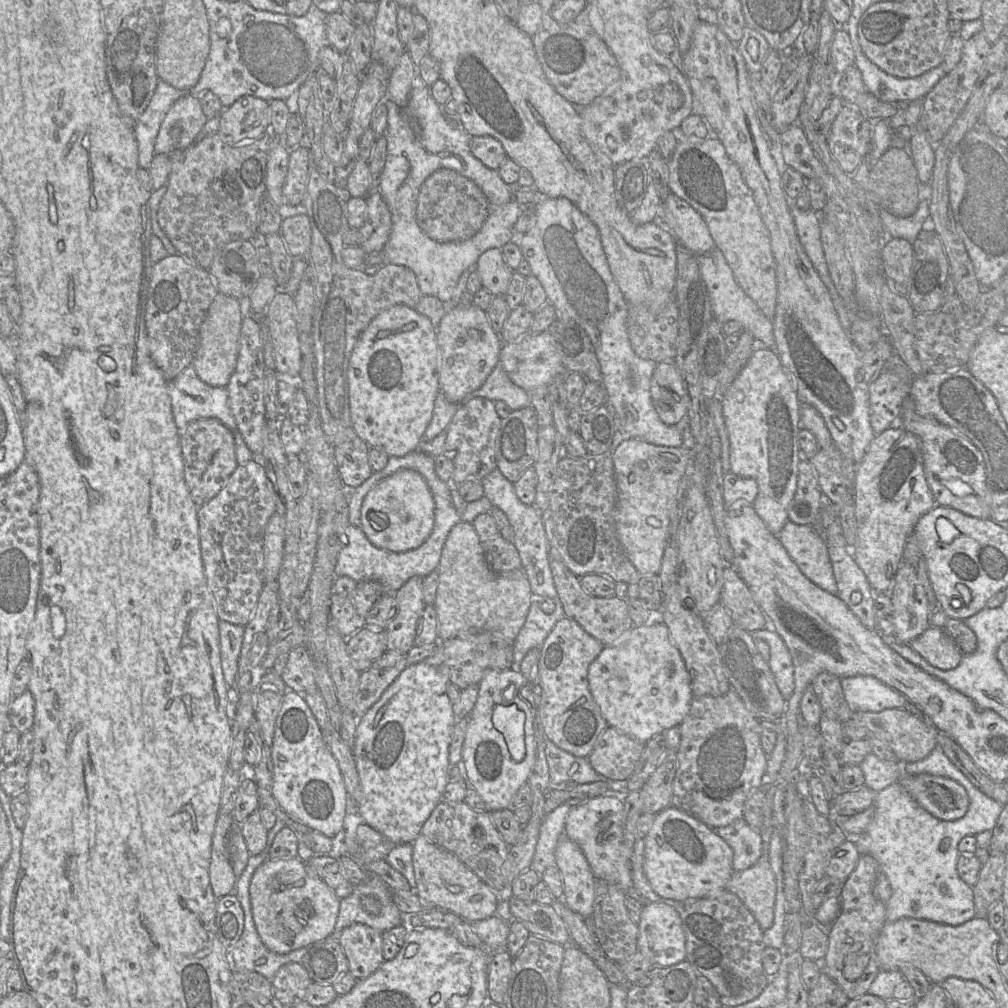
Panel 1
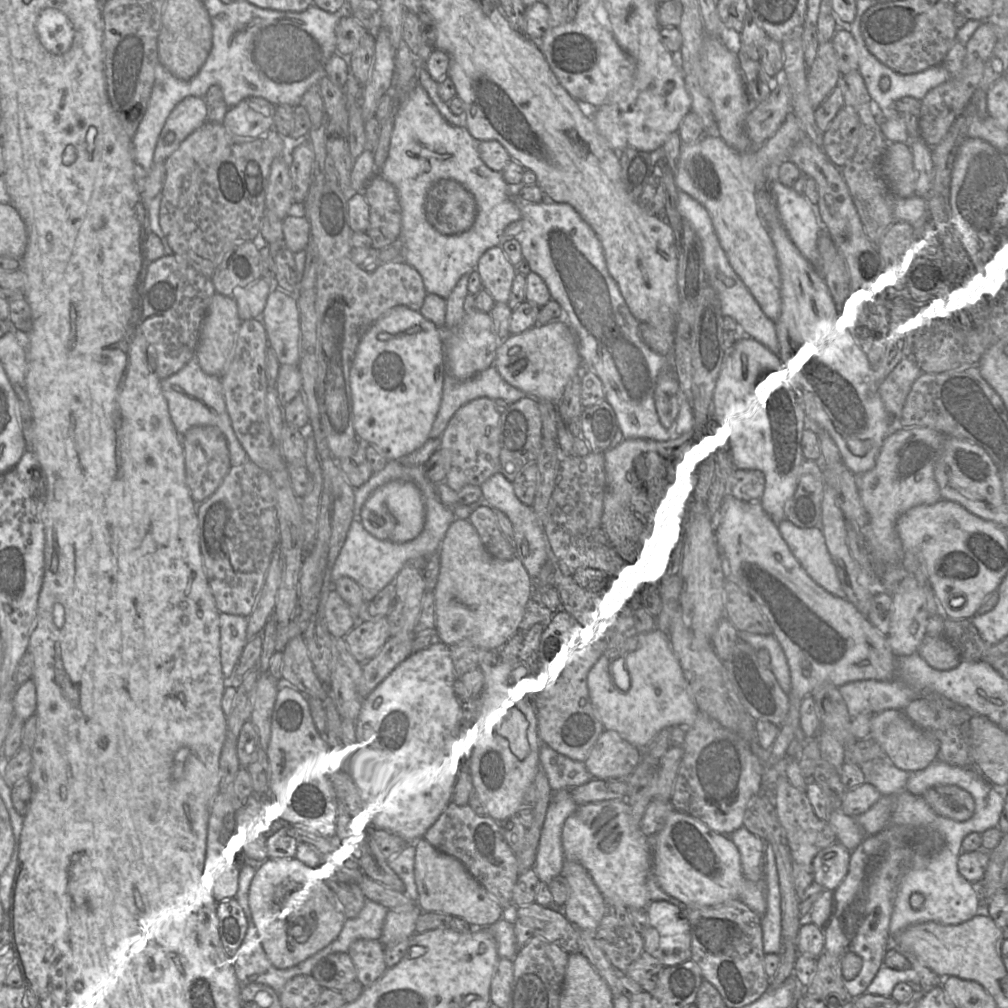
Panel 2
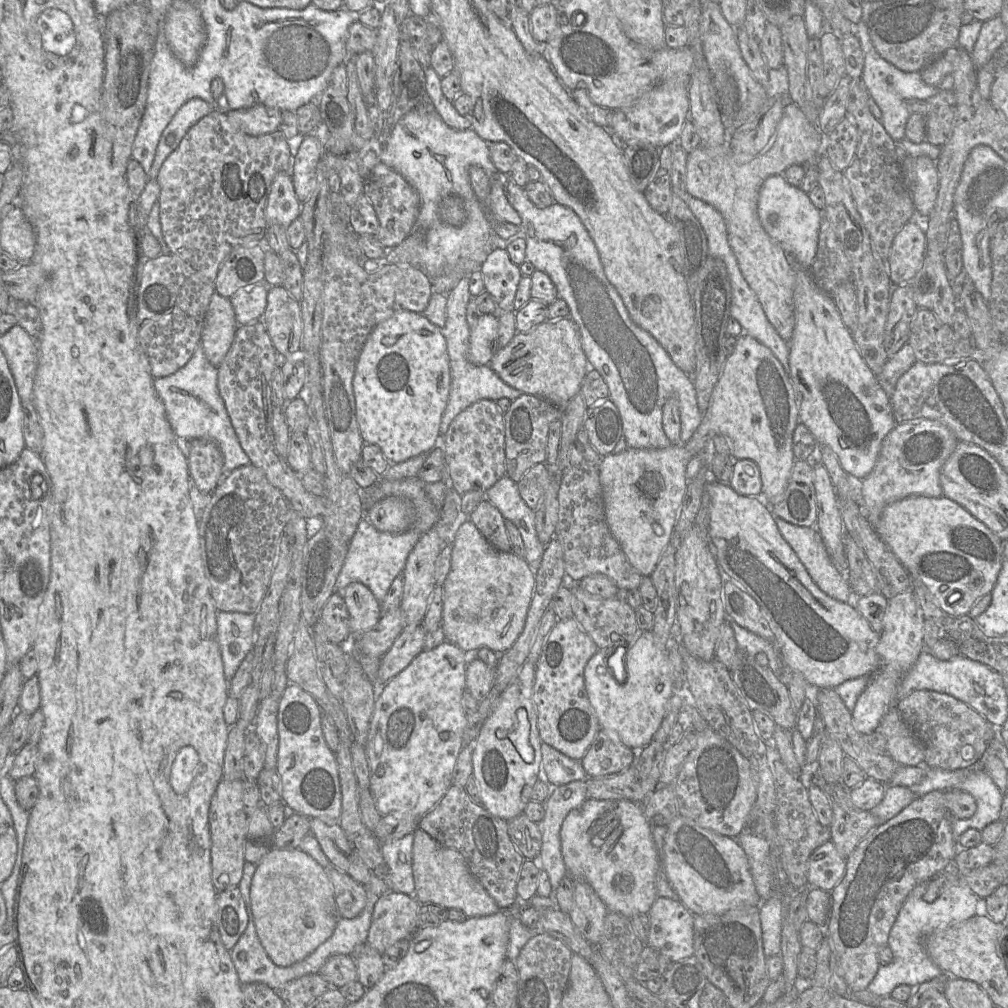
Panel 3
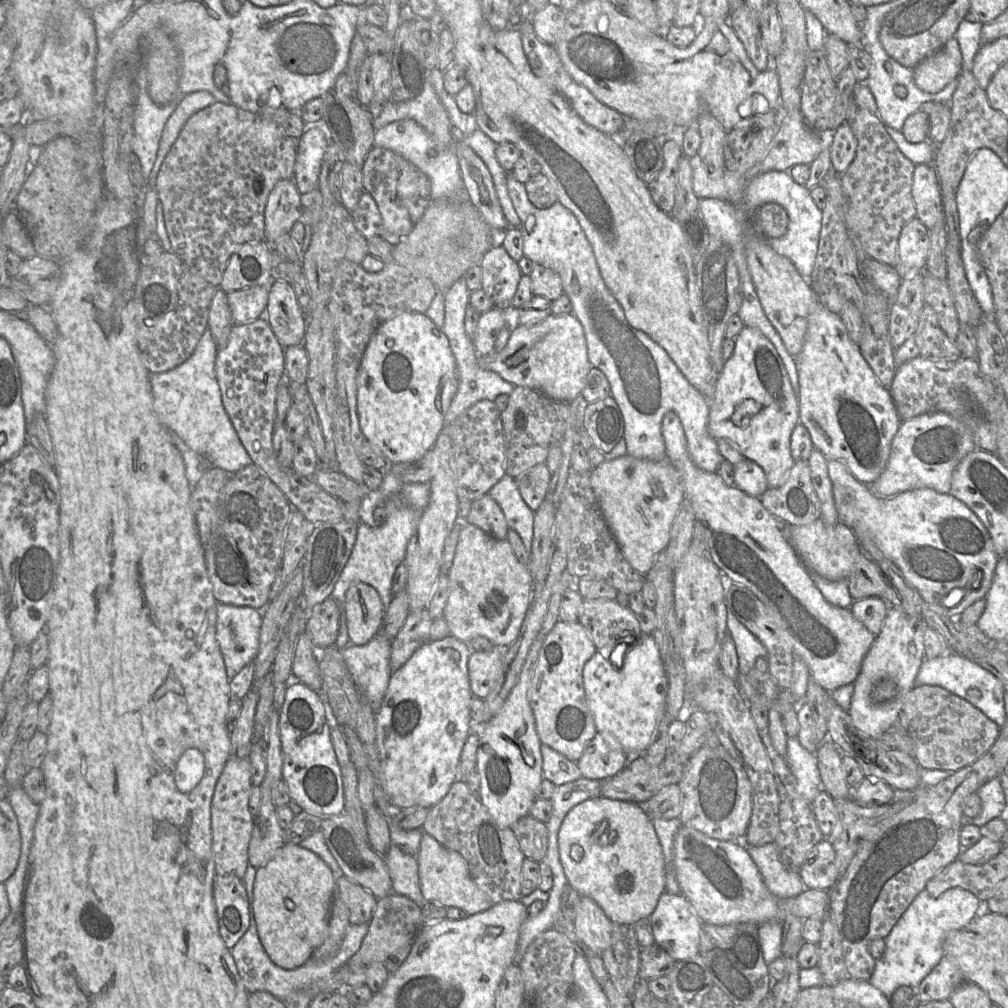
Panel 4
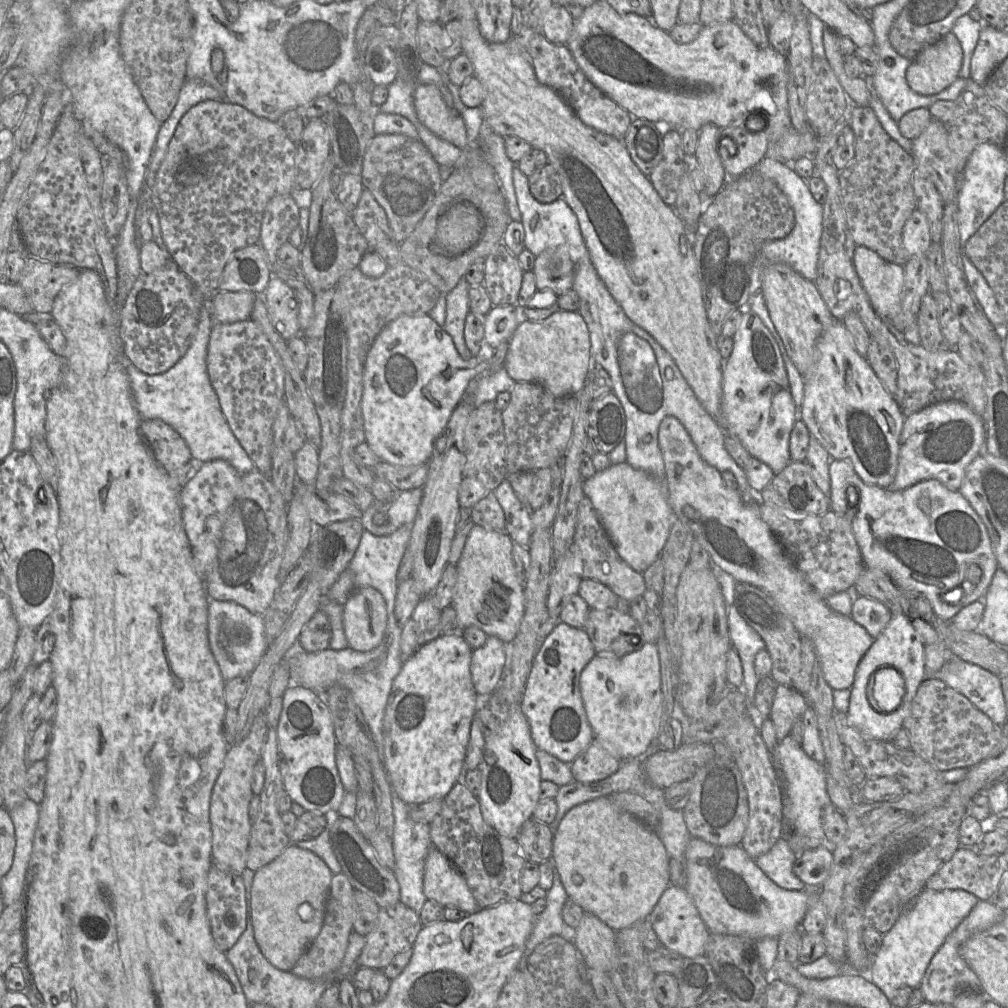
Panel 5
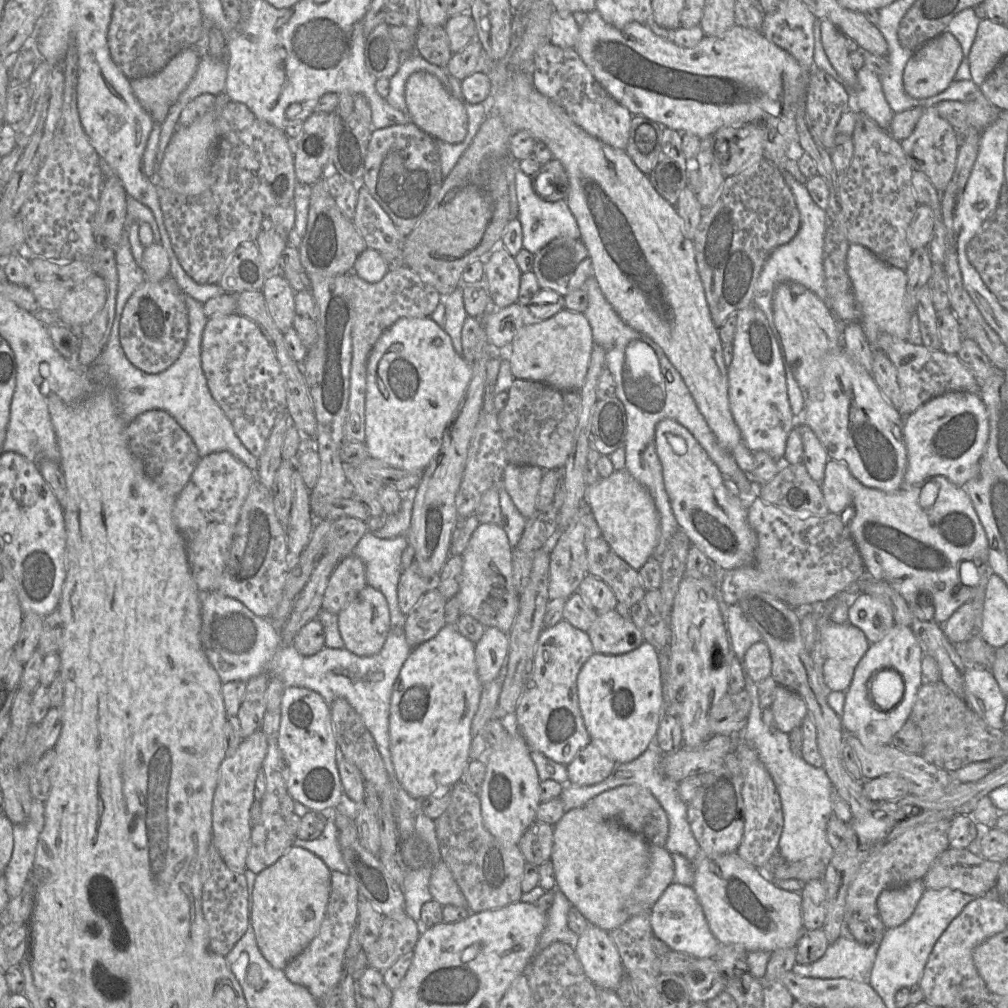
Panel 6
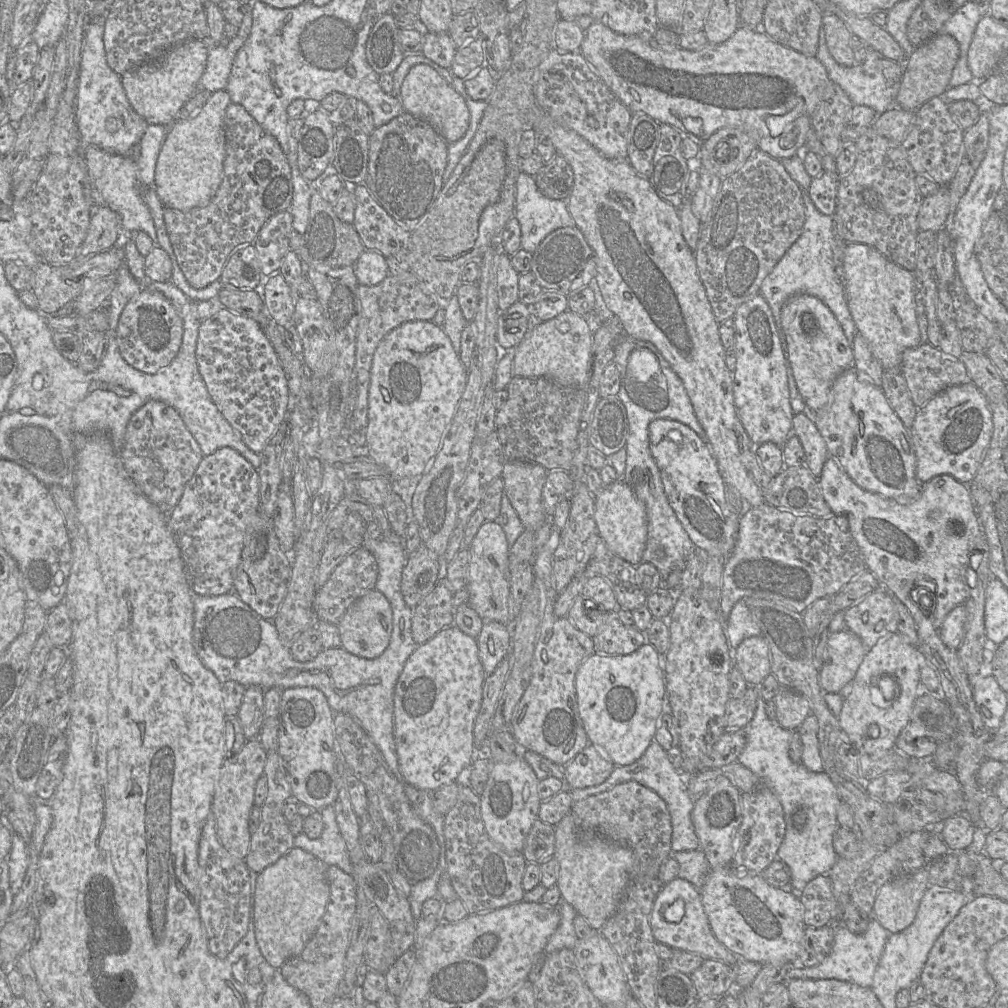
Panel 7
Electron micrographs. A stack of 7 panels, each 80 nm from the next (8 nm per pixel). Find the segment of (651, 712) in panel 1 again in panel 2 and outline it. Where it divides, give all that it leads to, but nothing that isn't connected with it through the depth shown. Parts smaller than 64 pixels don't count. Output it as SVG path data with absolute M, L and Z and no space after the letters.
M655 627L637 636L637 648L624 656L624 665L630 678L628 690L623 691L614 684L612 661L604 653L589 670L587 686L590 701L604 729L615 731L630 744L642 748L665 727L691 727L696 720L698 707L668 634Z

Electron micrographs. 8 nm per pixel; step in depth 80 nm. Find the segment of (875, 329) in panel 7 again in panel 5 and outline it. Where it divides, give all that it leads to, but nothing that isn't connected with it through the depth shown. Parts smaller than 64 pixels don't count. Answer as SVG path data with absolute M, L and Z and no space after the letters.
M856 246L853 256L854 268L875 312L892 321L901 311L901 291L904 283L904 267L887 262L876 252Z

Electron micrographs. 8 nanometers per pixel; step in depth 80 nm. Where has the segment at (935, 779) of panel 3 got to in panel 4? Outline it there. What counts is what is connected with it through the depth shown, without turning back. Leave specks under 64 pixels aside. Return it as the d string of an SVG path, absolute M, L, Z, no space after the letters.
M993 778L983 784L976 792L981 799L982 809L975 818L963 817L962 823L984 827L991 820L1007 815L1007 803L999 778Z

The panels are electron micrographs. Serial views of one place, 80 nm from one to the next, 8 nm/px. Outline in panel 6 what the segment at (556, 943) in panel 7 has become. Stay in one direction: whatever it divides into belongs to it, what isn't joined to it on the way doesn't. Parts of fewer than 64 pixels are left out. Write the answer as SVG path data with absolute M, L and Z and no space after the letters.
M558 888L553 890L553 894L553 904L546 912L547 919L545 928L540 935L533 955L523 972L527 977L532 971L536 958L550 944L559 941L569 944L575 949L576 944L578 943L578 935L576 935L568 926L568 912L572 904Z

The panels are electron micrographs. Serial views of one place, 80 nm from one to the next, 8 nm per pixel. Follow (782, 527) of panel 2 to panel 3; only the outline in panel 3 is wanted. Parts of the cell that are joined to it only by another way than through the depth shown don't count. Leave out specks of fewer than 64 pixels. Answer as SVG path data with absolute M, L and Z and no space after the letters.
M780 517L775 519L781 535L817 586L838 601L854 604L858 596L850 589L847 577L833 564L817 528L794 525Z

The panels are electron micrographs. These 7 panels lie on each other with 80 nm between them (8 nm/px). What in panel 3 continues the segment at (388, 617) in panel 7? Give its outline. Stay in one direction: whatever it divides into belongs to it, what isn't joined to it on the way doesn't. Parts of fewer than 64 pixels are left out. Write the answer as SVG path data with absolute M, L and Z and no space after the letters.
M352 582L342 595L349 613L351 636L356 637L372 629L382 616L381 603L361 582Z

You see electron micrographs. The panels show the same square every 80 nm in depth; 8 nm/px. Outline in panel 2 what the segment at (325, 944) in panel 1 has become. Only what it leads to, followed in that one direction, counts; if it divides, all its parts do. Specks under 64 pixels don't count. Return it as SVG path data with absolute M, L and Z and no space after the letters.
M347 952L326 955L315 964L311 975L322 988L339 992L350 982L357 980L355 965Z

